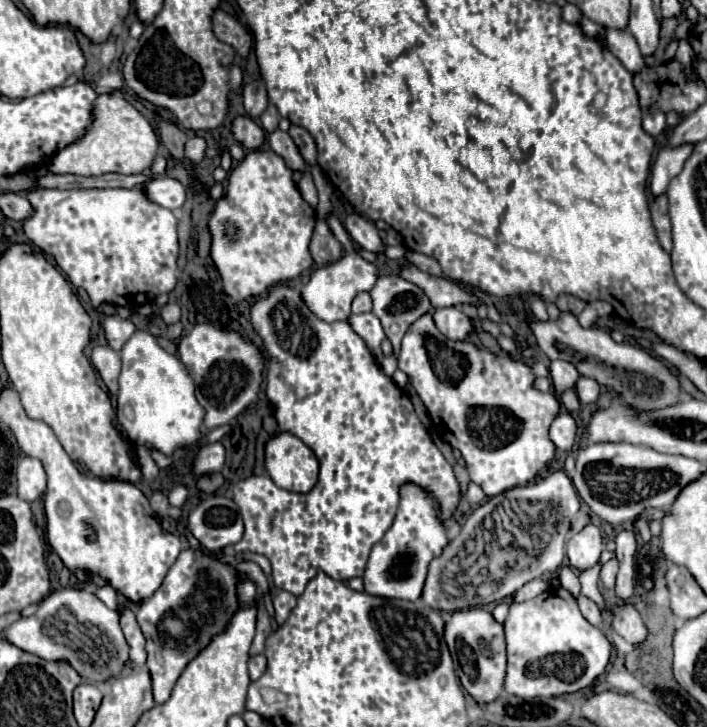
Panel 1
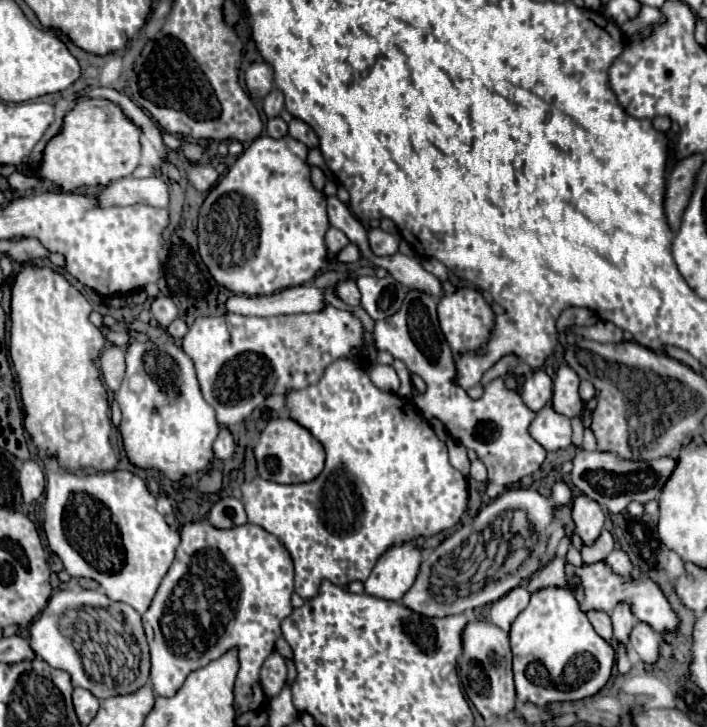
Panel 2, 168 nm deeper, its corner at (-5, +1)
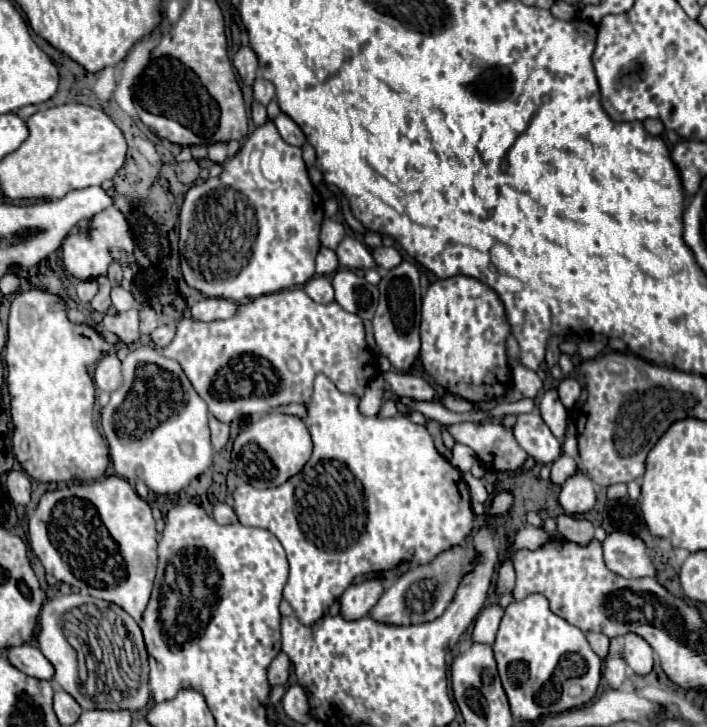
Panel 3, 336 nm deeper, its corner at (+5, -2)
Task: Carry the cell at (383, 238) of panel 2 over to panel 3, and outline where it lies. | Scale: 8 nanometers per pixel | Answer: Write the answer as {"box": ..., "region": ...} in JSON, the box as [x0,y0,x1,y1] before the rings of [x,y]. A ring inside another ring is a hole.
{"box":[372,246,402,270],"region":[[[386,246],[374,248],[372,250],[372,256],[378,262],[378,266],[384,268],[384,270],[392,270],[402,260],[402,256],[400,256],[400,252],[396,248],[386,248]]]}

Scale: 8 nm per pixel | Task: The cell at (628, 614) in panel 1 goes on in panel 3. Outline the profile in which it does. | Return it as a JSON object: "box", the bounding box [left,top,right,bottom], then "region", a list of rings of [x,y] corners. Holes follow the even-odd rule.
{"box":[624,634,654,674],"region":[[[638,634],[624,636],[624,660],[636,674],[650,674],[654,664],[654,650]]]}

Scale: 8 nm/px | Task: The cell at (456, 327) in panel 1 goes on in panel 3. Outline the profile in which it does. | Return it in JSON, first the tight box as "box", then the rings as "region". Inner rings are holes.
{"box":[420,276,512,402],"region":[[[454,276],[430,284],[422,300],[420,360],[434,382],[470,402],[500,398],[512,388],[506,364],[506,336],[510,324],[496,292],[478,280]]]}

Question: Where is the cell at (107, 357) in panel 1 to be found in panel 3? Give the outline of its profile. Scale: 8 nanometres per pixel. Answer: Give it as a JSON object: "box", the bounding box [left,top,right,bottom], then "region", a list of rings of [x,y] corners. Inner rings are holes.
{"box":[94,354,122,392],"region":[[[106,354],[98,360],[96,372],[94,372],[94,382],[100,390],[104,392],[114,392],[120,386],[122,374],[120,374],[120,360],[116,354]]]}

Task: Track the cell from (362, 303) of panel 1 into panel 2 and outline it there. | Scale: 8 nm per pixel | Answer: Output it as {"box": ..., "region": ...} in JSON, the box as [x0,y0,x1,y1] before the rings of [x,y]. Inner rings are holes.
{"box":[336,281,360,307],"region":[[[342,281],[336,285],[336,295],[338,299],[342,299],[346,305],[350,307],[358,307],[360,305],[360,293],[354,281]]]}

